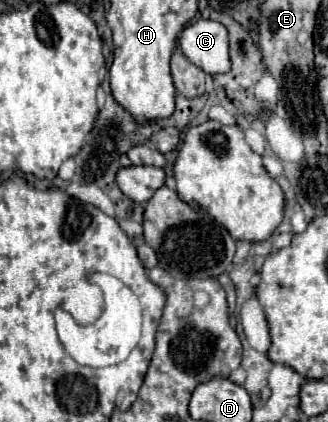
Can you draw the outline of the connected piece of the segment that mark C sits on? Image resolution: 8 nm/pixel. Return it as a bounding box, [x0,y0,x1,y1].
[178,19,230,75]

